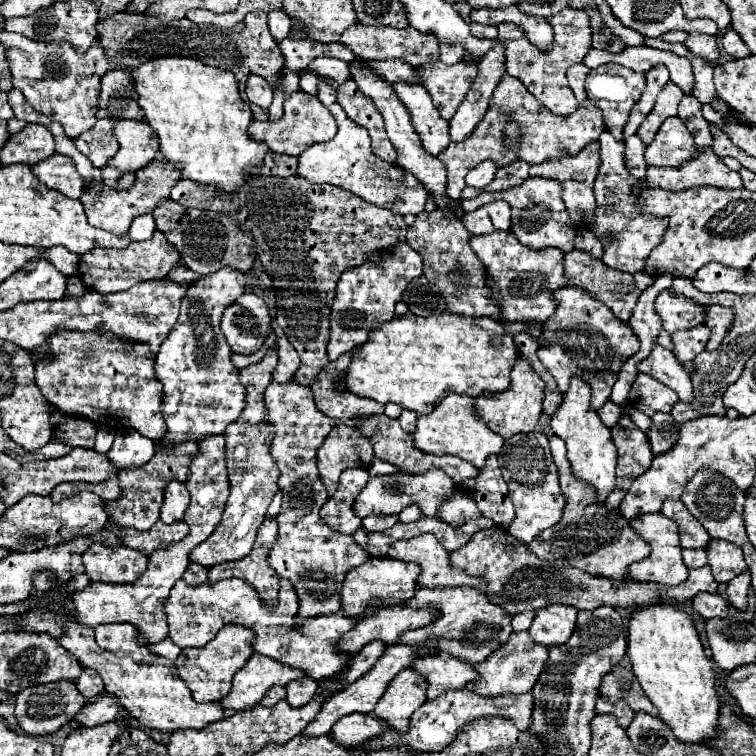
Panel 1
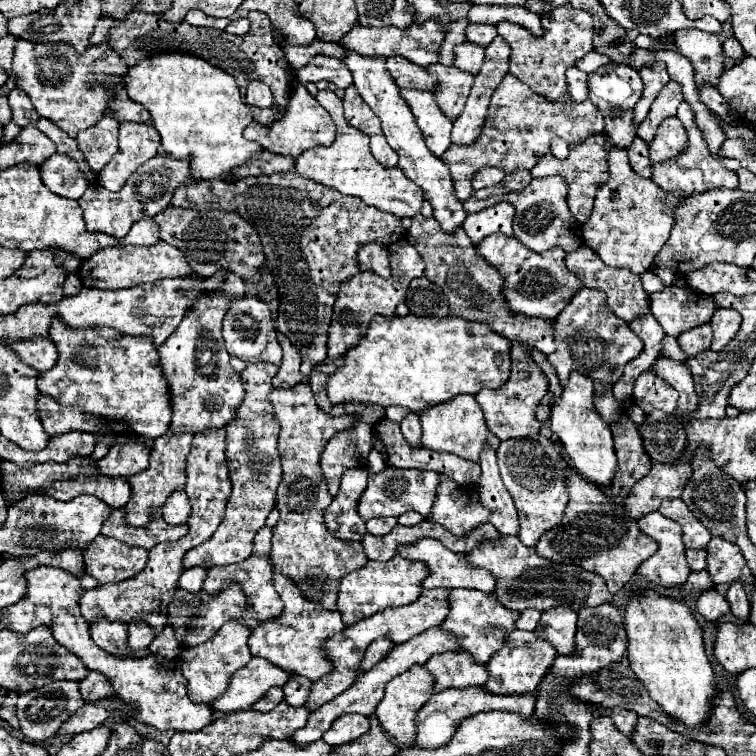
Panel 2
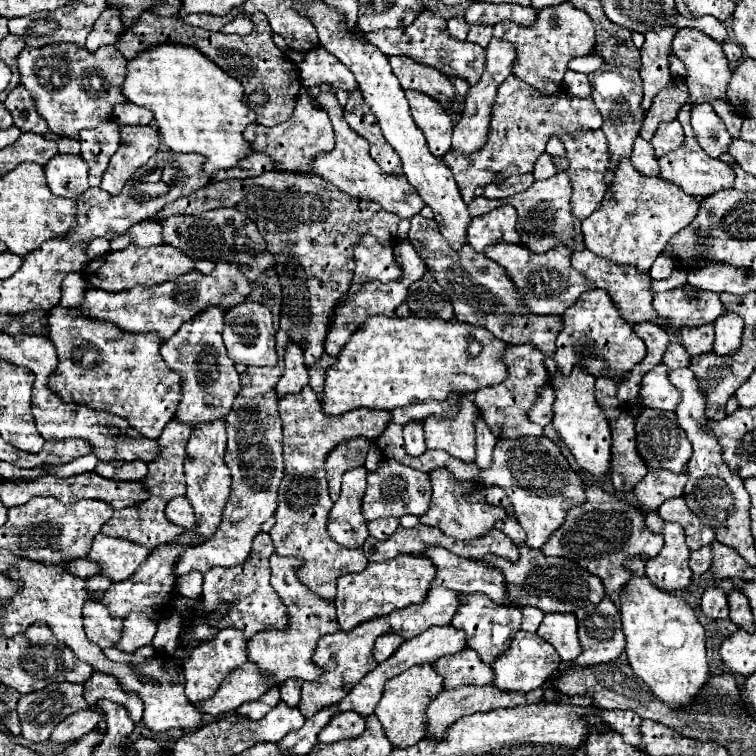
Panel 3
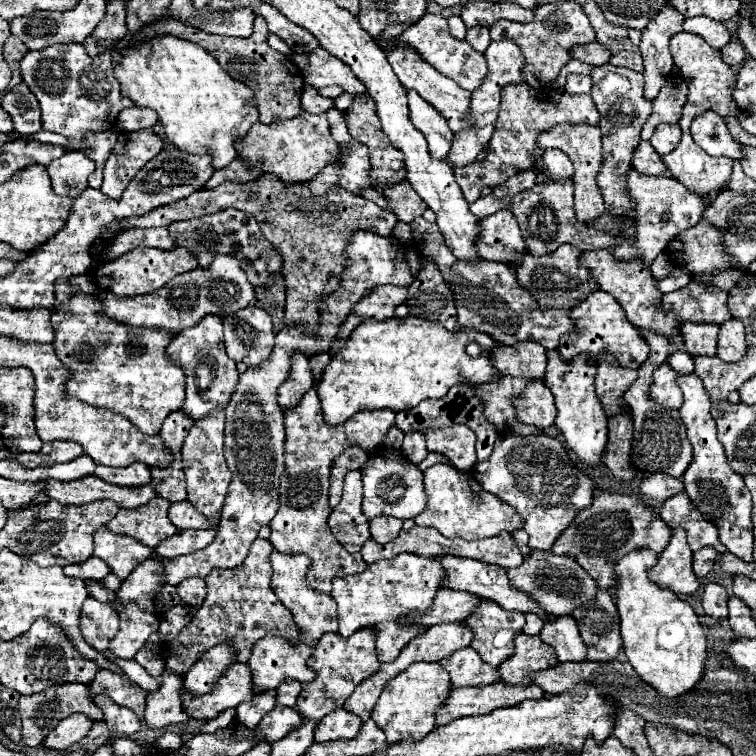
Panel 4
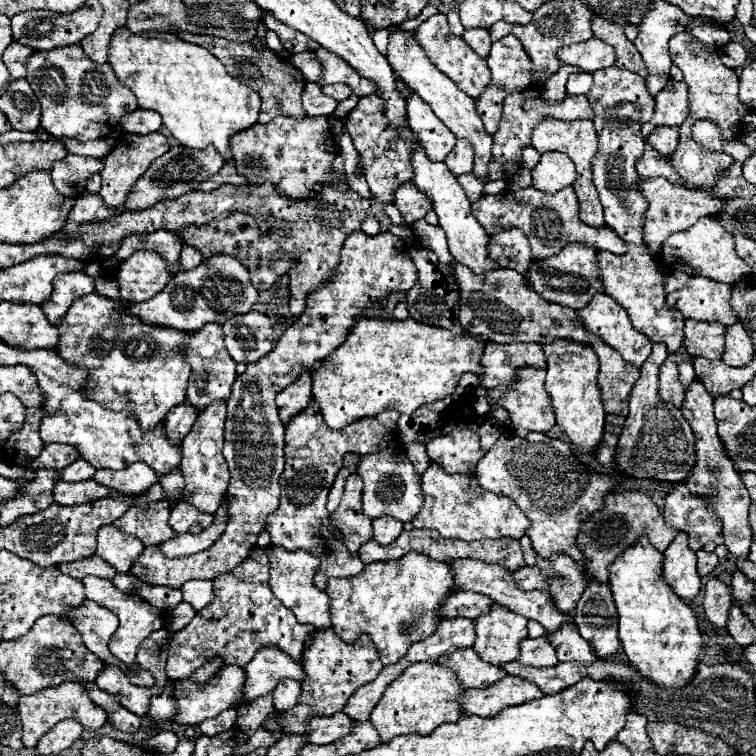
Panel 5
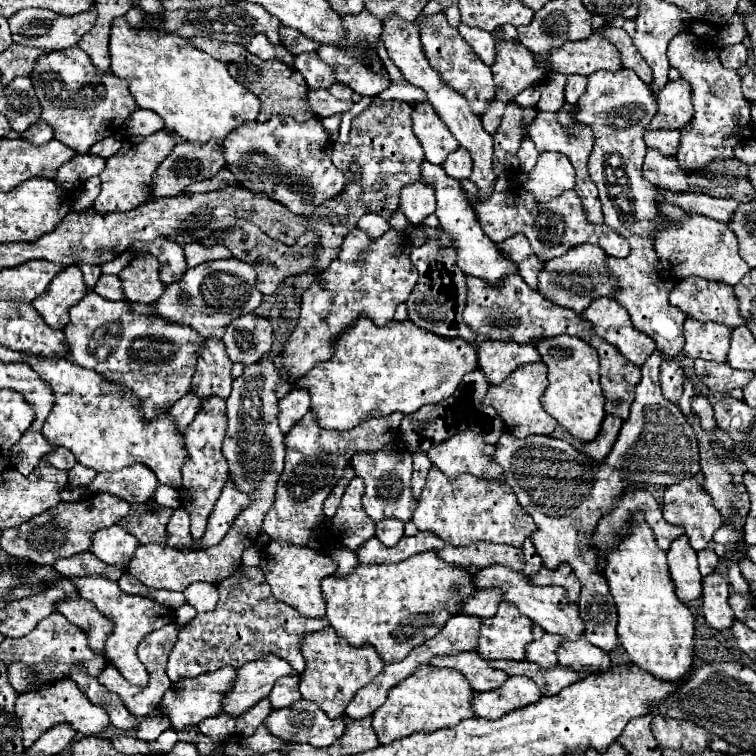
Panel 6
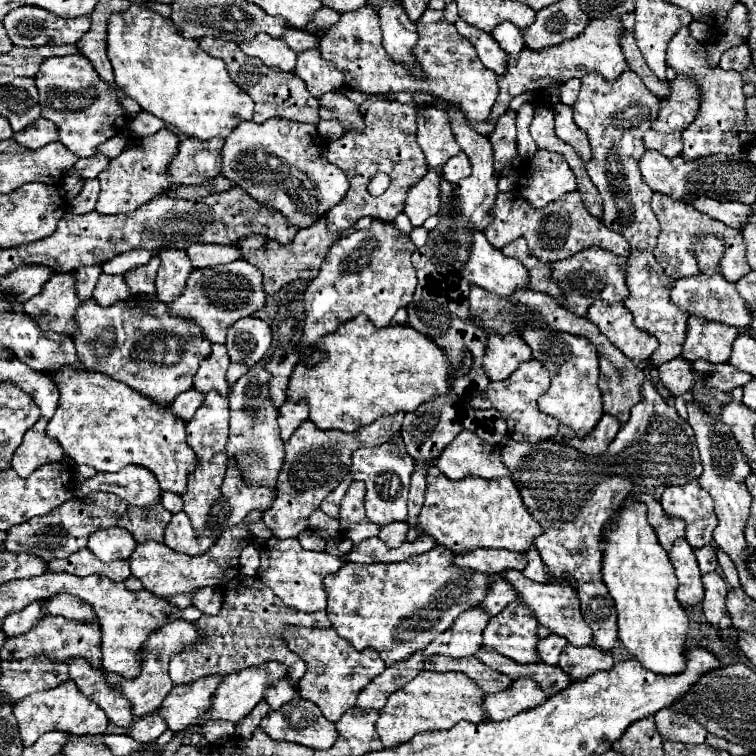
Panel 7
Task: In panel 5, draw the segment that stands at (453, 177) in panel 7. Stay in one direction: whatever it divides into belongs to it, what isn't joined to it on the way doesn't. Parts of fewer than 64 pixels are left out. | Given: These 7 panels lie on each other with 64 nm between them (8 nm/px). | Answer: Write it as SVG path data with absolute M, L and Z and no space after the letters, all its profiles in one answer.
M458 138L452 154L446 156L444 164L448 166L448 170L454 176L462 176L462 174L470 174L472 166L474 166L474 152L472 152L472 144L468 140Z

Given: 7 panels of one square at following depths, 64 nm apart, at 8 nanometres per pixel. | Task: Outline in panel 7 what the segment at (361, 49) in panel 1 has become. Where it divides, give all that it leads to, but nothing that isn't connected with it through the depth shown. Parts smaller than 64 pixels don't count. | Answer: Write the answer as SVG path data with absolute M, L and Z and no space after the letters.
M426 8L420 18L420 66L422 78L416 80L420 80L420 84L428 84L428 76L432 76L432 80L436 80L436 98L456 104L468 120L488 120L498 98L498 76L480 64L474 46L456 32L454 24L444 20L440 10Z

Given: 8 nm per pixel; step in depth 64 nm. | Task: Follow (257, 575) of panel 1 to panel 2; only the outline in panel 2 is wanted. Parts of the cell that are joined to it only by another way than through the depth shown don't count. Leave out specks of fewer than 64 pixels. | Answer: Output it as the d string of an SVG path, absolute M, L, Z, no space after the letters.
M264 526L256 536L254 536L254 552L248 560L244 560L242 564L230 564L230 566L222 566L222 568L210 568L208 576L204 580L202 590L208 592L210 596L220 594L220 590L226 590L228 584L240 584L244 596L246 596L246 610L240 618L236 618L236 622L240 622L246 628L254 628L256 624L264 622L264 620L272 620L276 616L280 616L280 610L284 610L284 604L278 596L278 592L272 586L272 566L270 566L270 552L272 552L272 528Z

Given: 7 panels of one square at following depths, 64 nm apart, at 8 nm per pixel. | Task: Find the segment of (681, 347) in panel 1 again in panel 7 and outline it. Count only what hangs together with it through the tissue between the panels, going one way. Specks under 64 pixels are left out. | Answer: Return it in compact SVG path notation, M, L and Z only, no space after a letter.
M690 316L682 356L690 362L698 358L710 362L728 362L732 344L740 332L742 330L728 324L716 324L712 320L704 320L702 316Z

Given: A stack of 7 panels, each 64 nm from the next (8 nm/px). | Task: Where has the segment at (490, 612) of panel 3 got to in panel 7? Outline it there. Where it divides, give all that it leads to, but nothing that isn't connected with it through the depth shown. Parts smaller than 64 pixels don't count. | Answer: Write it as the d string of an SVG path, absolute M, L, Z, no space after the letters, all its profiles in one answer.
M520 602L508 604L498 616L490 620L484 630L484 648L496 650L498 654L518 662L532 664L538 658L538 620Z

